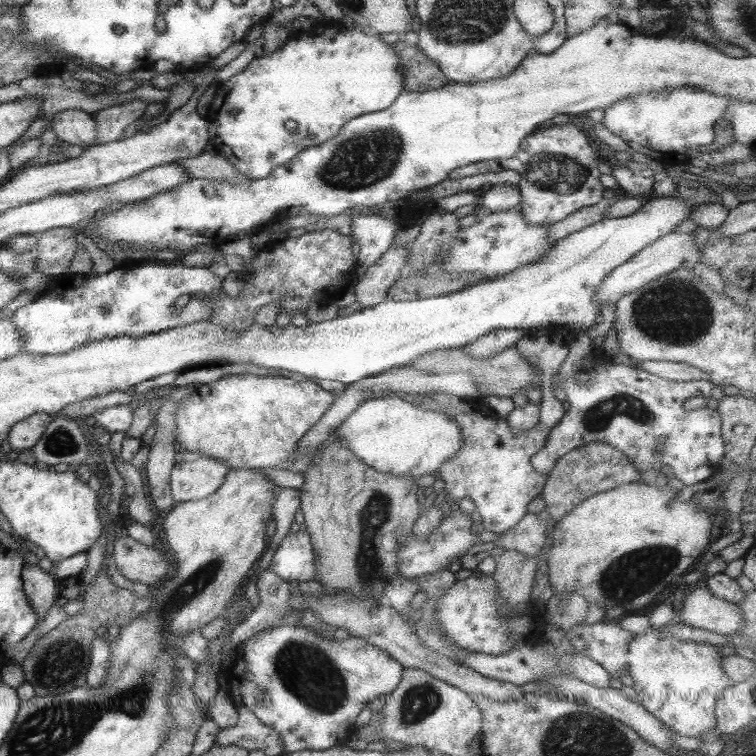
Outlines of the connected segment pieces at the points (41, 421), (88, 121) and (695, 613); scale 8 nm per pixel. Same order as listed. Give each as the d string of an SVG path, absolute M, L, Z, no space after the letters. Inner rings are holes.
M38 413L12 425L8 433L11 448L19 453L32 450L52 419L53 416Z
M70 109L58 112L50 120L59 141L70 145L95 145L95 123L92 114Z
M698 587L679 605L683 624L723 636L740 633L745 620L736 604L717 598L708 587Z

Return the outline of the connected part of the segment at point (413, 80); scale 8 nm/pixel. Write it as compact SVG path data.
M403 37L392 45L400 57L400 67L404 73L402 91L436 90L436 88L449 83L446 75L440 69L440 65L426 57L417 46L407 46Z

